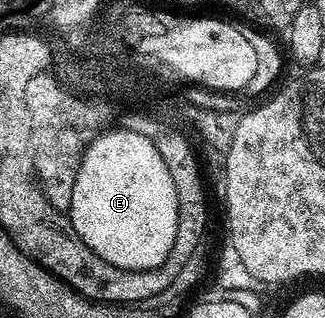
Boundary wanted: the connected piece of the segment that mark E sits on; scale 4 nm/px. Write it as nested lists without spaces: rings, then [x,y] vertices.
[[[125,130],[125,154],[117,154],[121,150],[121,142],[117,138],[112,138],[112,133],[102,132],[93,139],[85,148],[85,154],[81,158],[81,167],[77,169],[77,179],[75,180],[75,188],[71,192],[71,204],[67,211],[69,223],[75,228],[75,232],[83,240],[83,244],[87,244],[87,248],[96,257],[107,260],[111,264],[115,264],[124,270],[147,270],[155,269],[159,265],[163,265],[167,260],[171,246],[174,243],[175,226],[176,226],[176,196],[175,187],[171,182],[171,175],[164,164],[162,157],[157,151],[156,141],[147,136],[143,136],[134,130]]]

